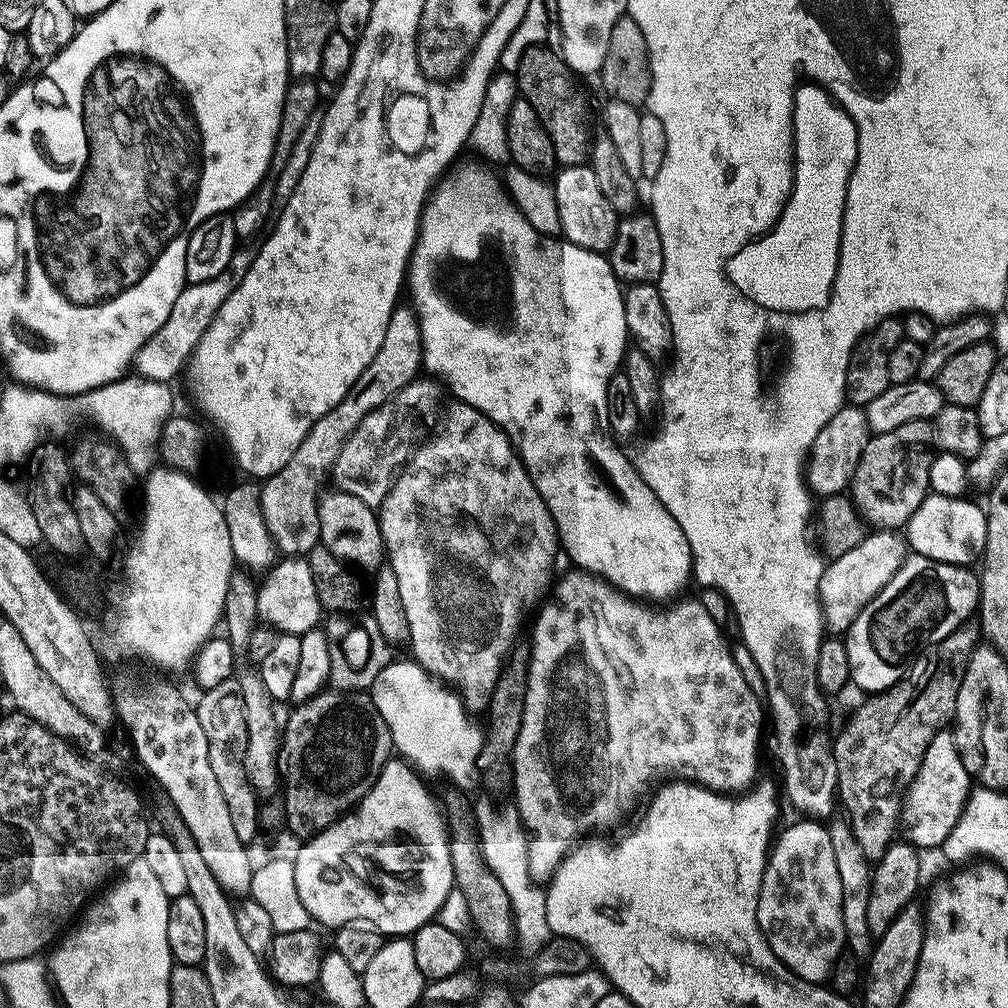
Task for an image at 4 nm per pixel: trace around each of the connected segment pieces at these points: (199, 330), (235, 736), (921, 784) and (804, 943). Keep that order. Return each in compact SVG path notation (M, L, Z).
M237 247L229 255L227 272L218 274L206 282L188 284L180 291L178 302L174 302L174 310L170 310L170 318L166 318L166 322L162 322L162 330L158 330L158 334L154 334L146 342L146 346L142 346L142 350L138 350L134 368L139 375L146 379L172 382L176 374L185 369L188 357L192 355L193 349L196 348L202 334L210 326L210 322L214 322L222 302L226 302L226 298L230 298L230 294L234 294L234 290L240 285L240 279L246 274L246 270L250 270L250 266L254 262L257 253L255 247L239 248Z
M239 679L224 680L220 685L205 691L201 696L200 704L197 703L195 709L198 714L198 722L202 722L202 731L206 733L210 770L214 770L214 778L218 778L218 786L222 789L222 798L226 798L230 819L234 821L234 830L242 843L248 846L256 836L256 828L261 827L261 805L256 804L258 793L248 781L244 765L248 731L246 730L246 710L242 702Z
M951 731L939 732L934 742L926 746L922 766L918 766L918 774L904 793L904 803L900 805L898 821L902 834L904 830L903 839L917 850L939 849L958 822L969 791L970 777L966 766L962 766L962 758L958 754L958 746Z
M800 818L777 837L766 857L756 911L770 950L795 976L811 984L824 984L831 977L846 948L842 878L838 878L828 828L820 824L816 818Z

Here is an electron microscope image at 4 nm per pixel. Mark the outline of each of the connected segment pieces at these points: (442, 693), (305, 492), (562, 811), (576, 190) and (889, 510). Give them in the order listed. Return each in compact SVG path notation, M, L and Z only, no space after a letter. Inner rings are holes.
M393 659L374 678L370 695L382 722L390 730L393 749L417 771L446 772L460 787L477 787L476 759L484 732L468 721L463 701L434 681L415 659Z
M397 307L386 326L386 338L382 338L382 346L378 346L378 354L374 354L370 366L366 366L366 370L362 370L362 374L358 374L358 382L354 382L354 386L350 386L346 398L338 406L334 406L334 410L322 414L322 418L318 418L318 422L314 422L314 426L310 426L306 438L302 438L298 450L294 450L290 462L286 462L286 466L282 470L278 470L278 474L263 481L261 487L262 518L265 519L266 529L268 529L275 547L285 557L303 557L309 550L320 544L318 501L322 495L322 489L325 487L325 485L323 486L324 480L326 484L326 477L331 473L346 438L350 438L350 434L356 429L358 422L362 422L362 418L366 414L370 414L378 406L382 406L417 379L421 368L420 323L411 307Z
M571 571L561 580L559 577L555 581L546 603L539 609L540 617L537 618L536 629L532 632L532 644L530 643L528 654L526 710L522 714L522 730L518 730L518 742L512 754L511 787L514 790L516 788L514 806L520 812L521 824L528 831L528 865L532 879L537 882L552 880L565 857L577 847L576 839L579 836L584 836L587 832L604 832L607 828L614 827L619 820L626 819L628 812L635 810L636 803L659 780L699 784L701 788L721 794L740 794L751 789L757 779L756 759L760 756L760 727L764 724L764 716L766 720L765 705L762 700L760 705L755 690L748 685L723 630L716 625L716 620L708 613L706 605L699 604L696 600L680 598L663 606L653 606L629 596L627 592L620 592L615 585L609 584L603 577L591 571ZM582 792L586 802L580 802ZM566 794L570 798L578 798L578 802L562 802L560 798L564 798Z
M569 164L561 167L555 176L554 187L563 239L577 244L585 252L607 253L616 237L618 214L610 202L606 202L598 186L598 178L594 178L594 170L588 164Z
M926 420L906 422L906 426L898 426L898 430L869 435L866 450L862 450L862 458L858 458L858 470L854 470L850 499L873 529L903 529L914 510L922 506L930 492L928 483L935 448L936 435Z

